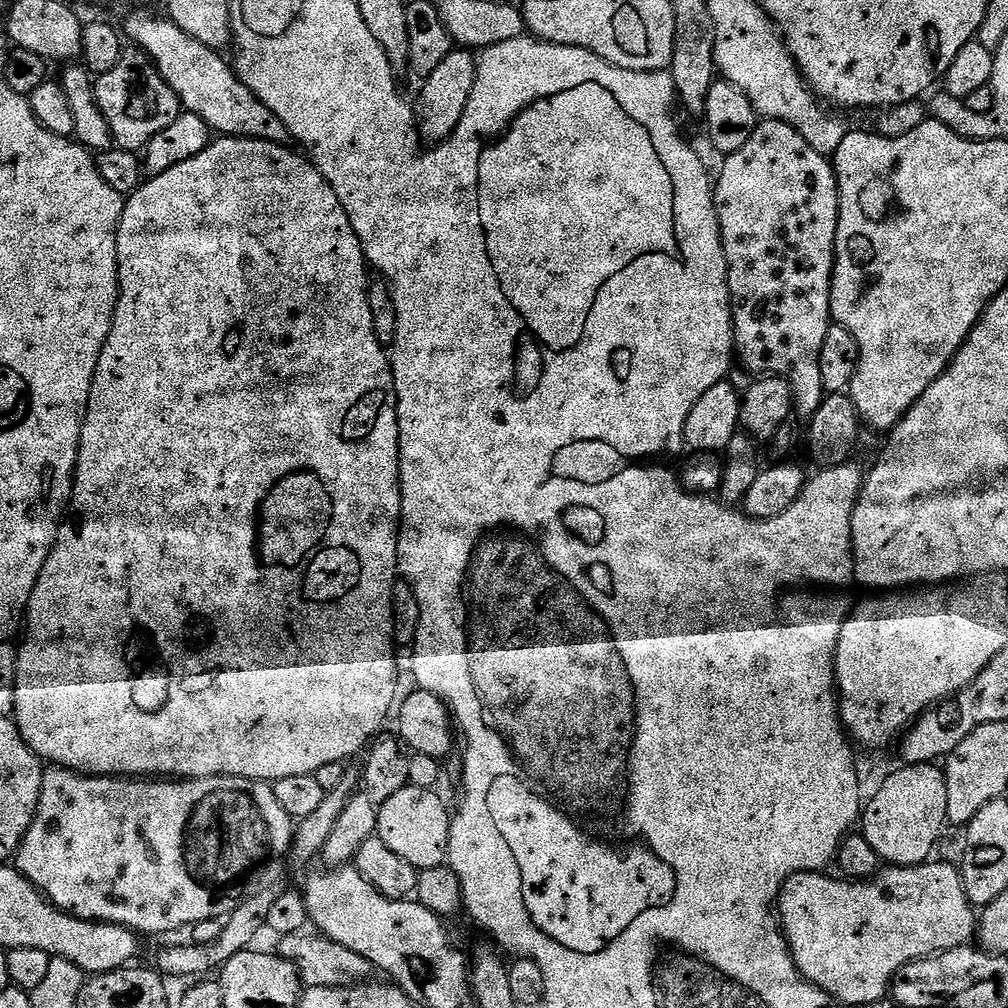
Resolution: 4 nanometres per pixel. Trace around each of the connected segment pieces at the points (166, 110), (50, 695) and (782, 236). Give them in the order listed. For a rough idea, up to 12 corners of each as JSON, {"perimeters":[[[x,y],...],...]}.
{"perimeters":[[[152,59],[95,77],[115,147],[143,153],[182,111]],[[307,155],[145,179],[14,719],[275,782],[396,700],[400,427]],[[761,119],[714,180],[735,355],[826,395],[836,169]]]}

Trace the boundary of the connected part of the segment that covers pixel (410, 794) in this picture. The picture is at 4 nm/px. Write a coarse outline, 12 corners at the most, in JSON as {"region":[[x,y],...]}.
{"region":[[439,791],[386,798],[376,836],[418,870],[448,858],[452,816]]}

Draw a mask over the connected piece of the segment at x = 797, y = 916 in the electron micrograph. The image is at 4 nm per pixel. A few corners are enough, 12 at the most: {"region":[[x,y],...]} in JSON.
{"region":[[955,863],[871,880],[798,872],[778,923],[835,1003],[871,1006],[907,964],[967,945]]}

